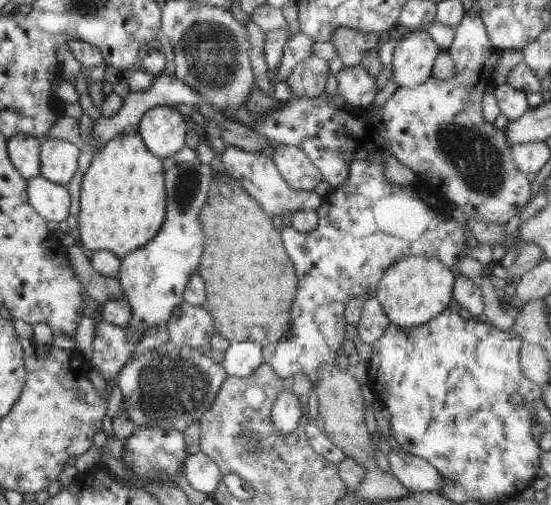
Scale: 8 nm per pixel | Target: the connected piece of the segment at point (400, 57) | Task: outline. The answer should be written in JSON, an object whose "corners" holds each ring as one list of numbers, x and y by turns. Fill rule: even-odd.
{"corners":[[412,29,409,36,405,36,395,45,391,78,394,77,395,83,400,87,415,87,432,80,432,69,441,50,441,47,433,41,433,38,426,31]]}

